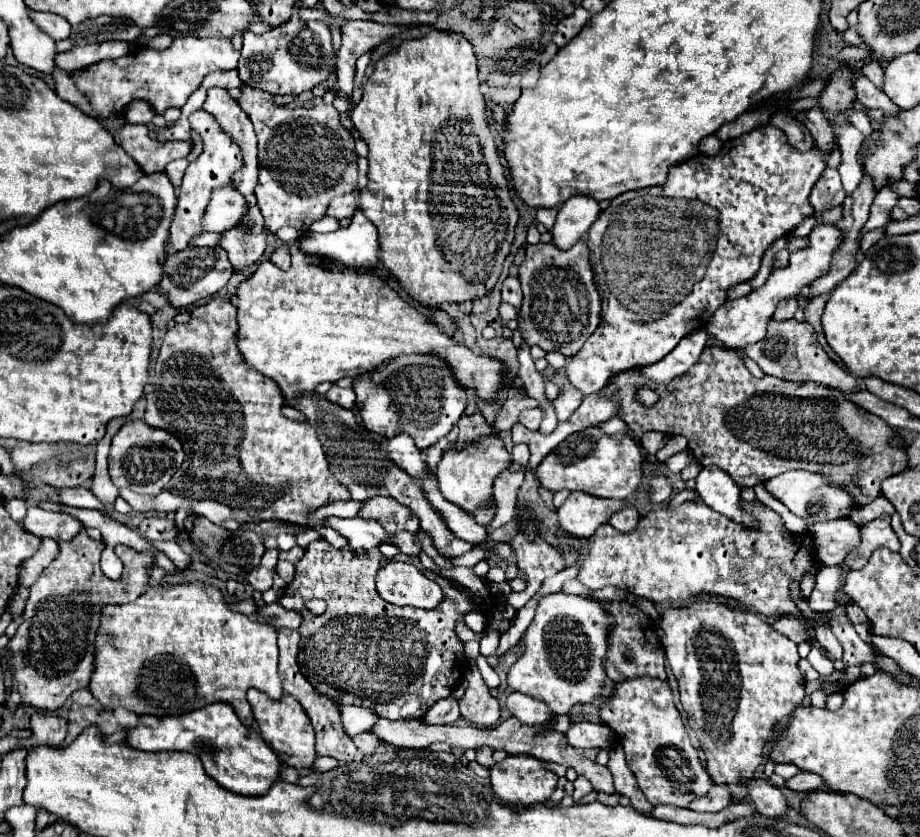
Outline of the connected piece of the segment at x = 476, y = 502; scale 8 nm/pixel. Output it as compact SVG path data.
M488 435L486 439L482 439L482 443L478 443L478 447L462 447L462 451L458 451L456 443L452 443L442 453L442 459L440 459L438 469L436 469L440 493L448 501L462 507L464 511L474 513L484 501L488 501L492 497L494 479L502 471L506 471L510 465L512 465L510 453L506 451L500 435Z

